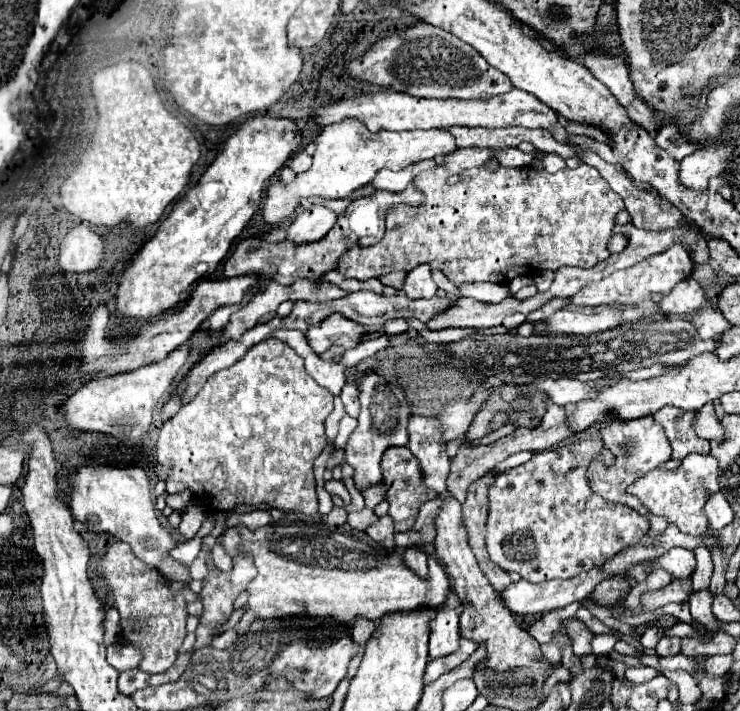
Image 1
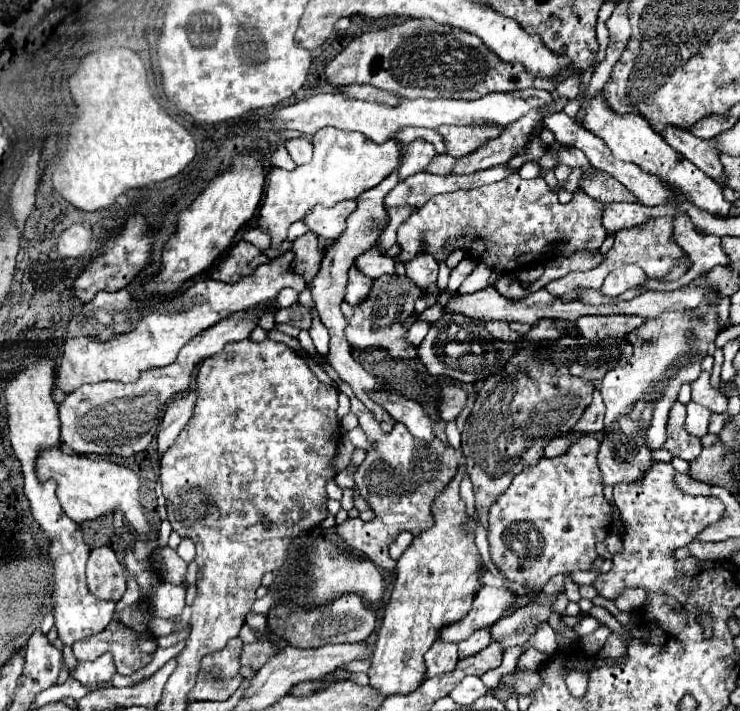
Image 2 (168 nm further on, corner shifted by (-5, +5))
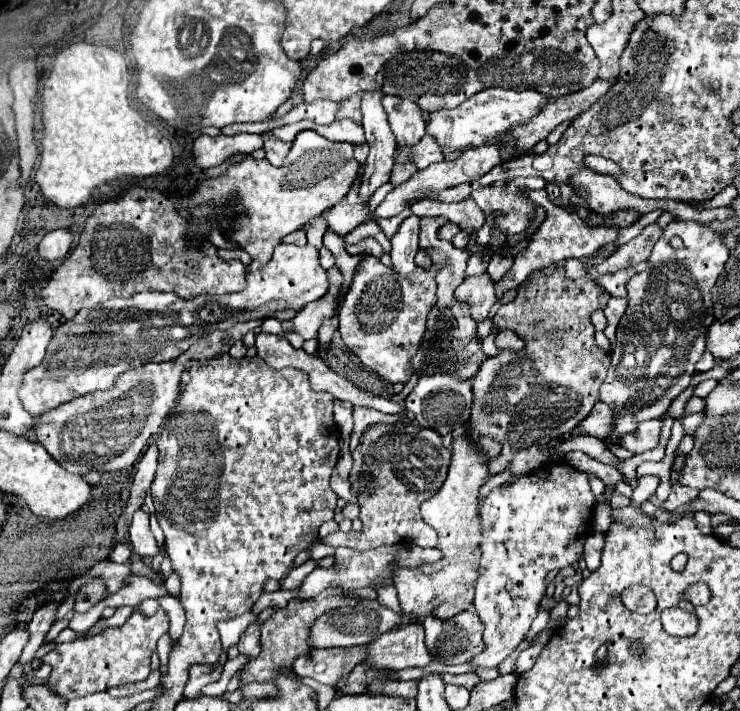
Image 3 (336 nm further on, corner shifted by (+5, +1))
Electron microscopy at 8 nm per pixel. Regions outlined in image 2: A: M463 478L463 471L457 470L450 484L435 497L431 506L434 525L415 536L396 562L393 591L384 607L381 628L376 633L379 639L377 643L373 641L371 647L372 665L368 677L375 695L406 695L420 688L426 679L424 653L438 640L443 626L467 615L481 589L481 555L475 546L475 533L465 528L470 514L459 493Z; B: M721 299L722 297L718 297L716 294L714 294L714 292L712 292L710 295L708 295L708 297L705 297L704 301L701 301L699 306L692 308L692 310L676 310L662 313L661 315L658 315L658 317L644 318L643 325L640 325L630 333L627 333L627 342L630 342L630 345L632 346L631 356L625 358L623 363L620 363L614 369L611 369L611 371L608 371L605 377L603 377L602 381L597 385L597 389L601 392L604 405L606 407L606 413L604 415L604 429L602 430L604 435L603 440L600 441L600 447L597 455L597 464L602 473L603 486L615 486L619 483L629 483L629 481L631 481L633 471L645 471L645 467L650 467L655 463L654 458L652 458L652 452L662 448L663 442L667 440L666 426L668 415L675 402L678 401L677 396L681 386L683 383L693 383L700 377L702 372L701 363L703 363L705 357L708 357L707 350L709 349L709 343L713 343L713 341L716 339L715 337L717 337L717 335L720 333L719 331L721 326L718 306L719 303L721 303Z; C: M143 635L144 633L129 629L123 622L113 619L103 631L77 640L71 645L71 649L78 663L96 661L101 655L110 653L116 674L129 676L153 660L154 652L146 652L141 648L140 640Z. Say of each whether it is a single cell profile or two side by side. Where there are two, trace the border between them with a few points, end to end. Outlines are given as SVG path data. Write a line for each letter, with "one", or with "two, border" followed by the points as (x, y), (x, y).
A: one
B: one
C: one

